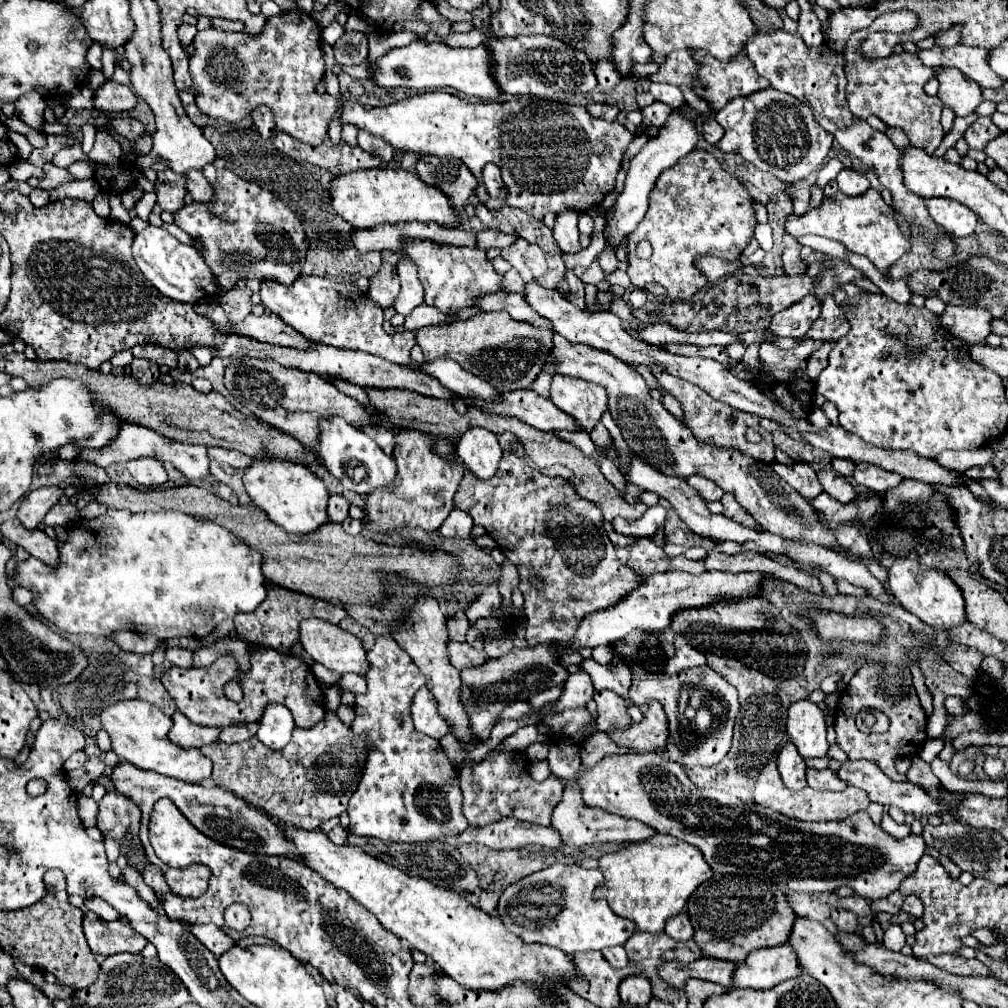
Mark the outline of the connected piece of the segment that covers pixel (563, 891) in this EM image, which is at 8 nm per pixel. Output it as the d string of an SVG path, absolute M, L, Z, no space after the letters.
M554 864L546 870L526 876L518 884L504 890L498 904L498 916L504 926L520 936L524 942L536 942L554 946L570 956L586 950L602 950L606 946L620 946L636 932L636 926L628 918L620 918L610 912L606 902L596 902L592 892L604 882L598 868L586 870L578 864Z

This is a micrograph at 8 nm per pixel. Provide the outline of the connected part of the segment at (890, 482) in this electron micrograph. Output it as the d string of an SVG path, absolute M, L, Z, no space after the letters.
M856 464L852 476L854 476L856 484L860 484L872 492L884 492L884 490L900 484L900 476L896 476L896 472L888 472L884 468L876 468L872 464Z

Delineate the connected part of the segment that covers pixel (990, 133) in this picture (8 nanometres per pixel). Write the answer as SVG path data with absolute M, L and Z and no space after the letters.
M979 117L966 132L964 138L969 149L984 150L988 140L994 140L1000 134L998 126L994 126L991 117Z

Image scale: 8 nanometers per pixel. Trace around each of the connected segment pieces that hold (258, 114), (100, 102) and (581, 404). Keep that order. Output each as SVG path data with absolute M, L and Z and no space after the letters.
M258 106L258 108L254 108L252 120L254 120L254 126L256 126L256 130L258 130L258 134L260 134L262 138L272 138L272 132L274 132L276 124L274 124L272 110L270 110L268 106Z
M106 80L96 92L94 92L94 108L102 112L126 112L136 106L134 92L118 84L114 80Z
M554 376L550 400L576 420L576 430L580 432L592 432L608 408L608 396L602 386L570 376Z

